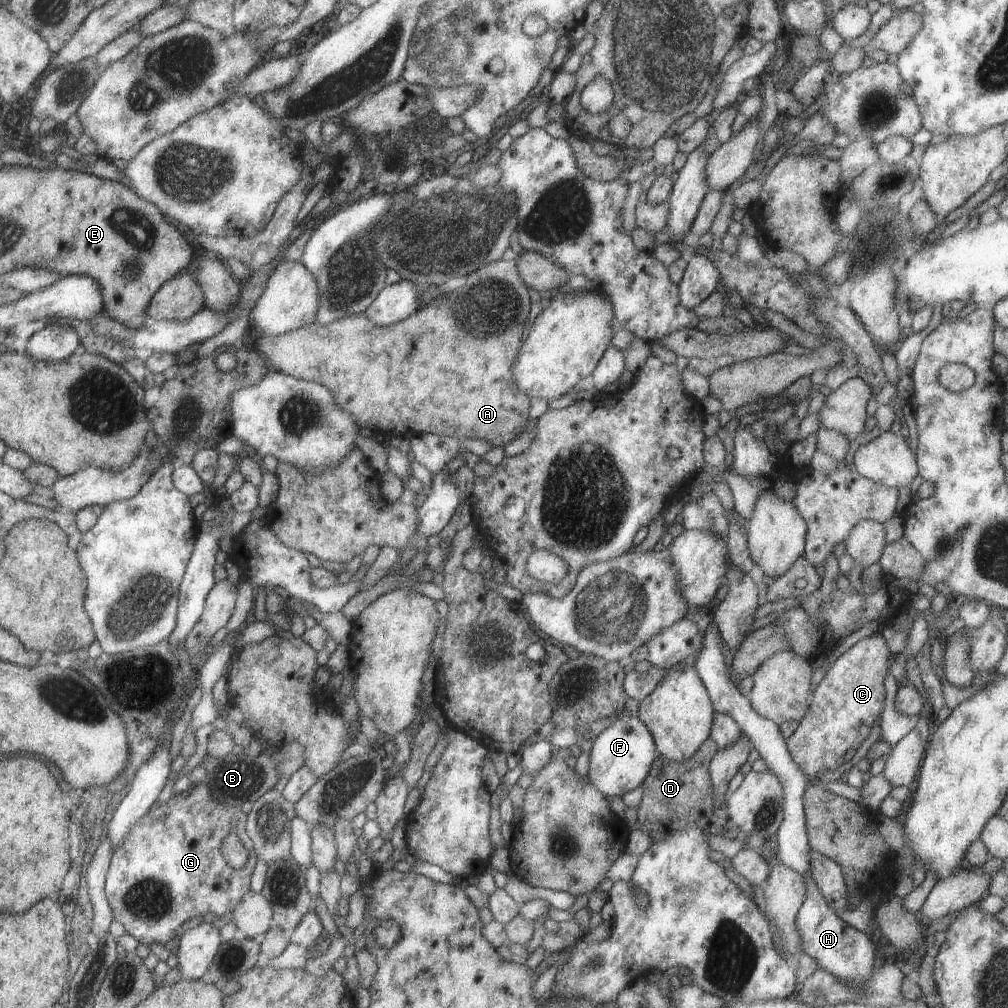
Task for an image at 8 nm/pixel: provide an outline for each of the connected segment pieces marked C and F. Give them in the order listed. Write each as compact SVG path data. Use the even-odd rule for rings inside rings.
M872 633L868 637L863 637L845 650L833 662L833 665L827 669L823 680L812 692L807 712L798 722L796 729L785 738L787 750L791 755L790 759L808 780L817 779L817 774L821 770L836 773L838 769L841 769L842 756L845 754L847 748L854 748L856 750L869 734L873 720L875 720L884 707L886 692L883 679L889 673L891 666L889 662L890 653L881 633Z
M621 717L592 740L588 758L588 782L604 797L623 796L625 792L642 784L656 754L652 736L643 722L638 717Z

